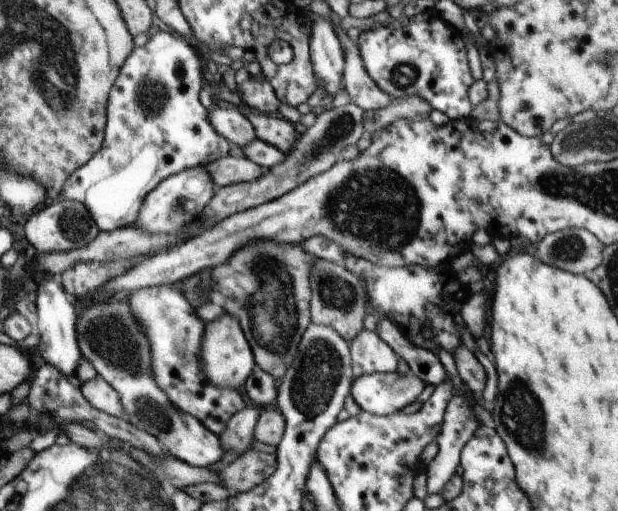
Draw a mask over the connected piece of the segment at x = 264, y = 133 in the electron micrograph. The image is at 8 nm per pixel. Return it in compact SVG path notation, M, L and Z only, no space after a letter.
M232 104L228 106L244 112L244 115L254 128L255 136L259 140L278 148L284 154L292 150L298 133L291 122L286 119L282 120L282 118L277 118L277 116L272 116L272 114L252 114L250 109L244 105L237 107Z

